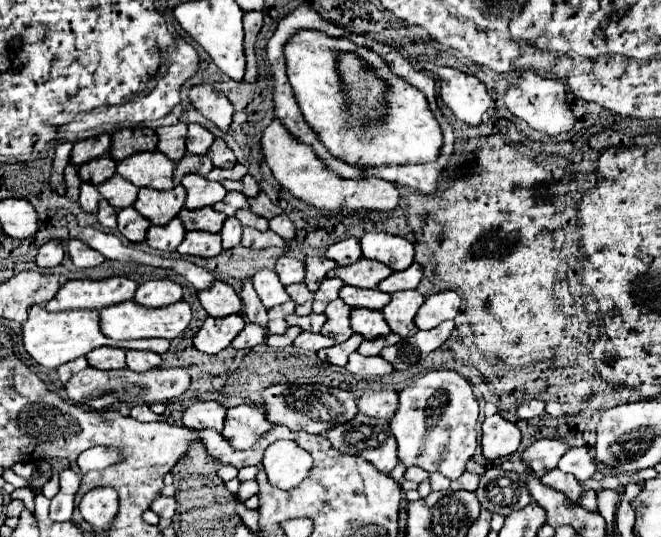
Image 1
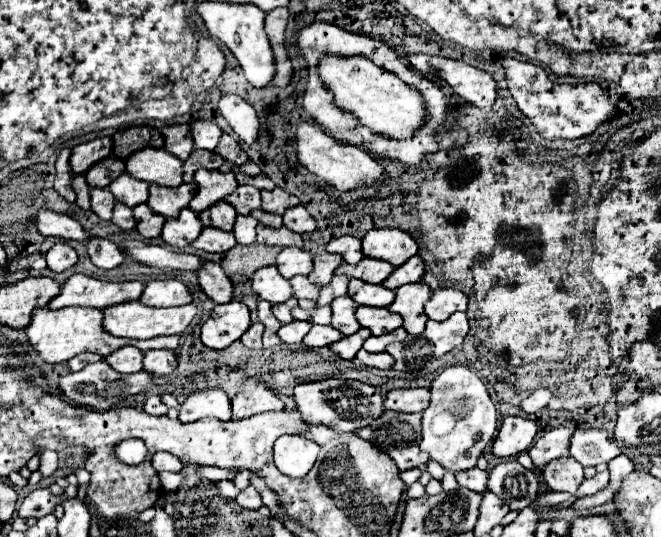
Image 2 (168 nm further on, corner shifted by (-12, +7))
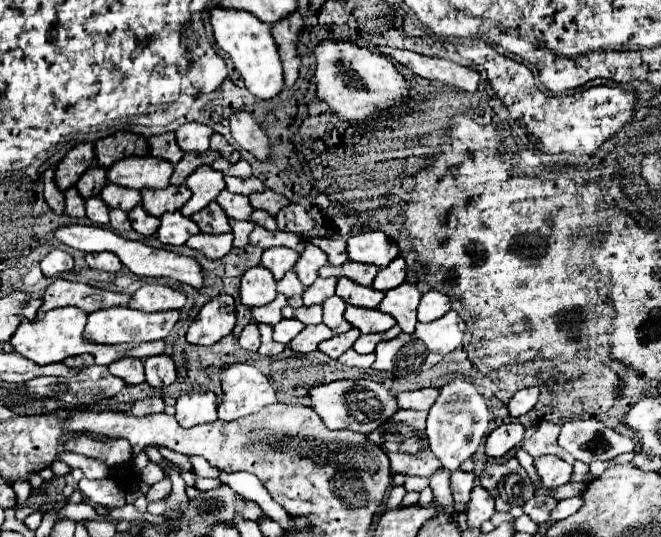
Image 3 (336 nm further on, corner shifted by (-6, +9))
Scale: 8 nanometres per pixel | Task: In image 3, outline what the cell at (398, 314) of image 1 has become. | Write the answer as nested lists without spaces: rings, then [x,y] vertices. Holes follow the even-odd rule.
[[[400,284],[398,288],[392,288],[386,292],[384,300],[380,302],[378,310],[384,310],[390,314],[396,324],[402,328],[402,332],[414,332],[416,326],[416,306],[420,302],[420,292],[414,284]]]

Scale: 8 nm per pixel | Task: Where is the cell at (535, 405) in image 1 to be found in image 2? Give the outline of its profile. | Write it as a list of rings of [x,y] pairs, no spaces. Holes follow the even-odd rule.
[[[538,388],[534,390],[528,398],[524,398],[524,402],[520,404],[520,408],[526,412],[526,414],[534,414],[538,410],[542,410],[544,406],[548,406],[552,394],[546,390],[546,388]]]

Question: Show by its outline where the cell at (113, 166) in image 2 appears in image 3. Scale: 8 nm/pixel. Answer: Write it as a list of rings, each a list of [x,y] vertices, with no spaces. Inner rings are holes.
[[[94,166],[86,174],[82,174],[82,178],[76,184],[76,190],[80,192],[82,198],[92,198],[98,196],[104,186],[106,186],[106,170],[102,170],[102,166]]]

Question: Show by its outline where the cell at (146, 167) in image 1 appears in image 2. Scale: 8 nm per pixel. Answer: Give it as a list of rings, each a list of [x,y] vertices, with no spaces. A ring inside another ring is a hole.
[[[142,148],[126,160],[126,172],[148,184],[180,186],[182,184],[182,160],[166,152],[164,148]]]

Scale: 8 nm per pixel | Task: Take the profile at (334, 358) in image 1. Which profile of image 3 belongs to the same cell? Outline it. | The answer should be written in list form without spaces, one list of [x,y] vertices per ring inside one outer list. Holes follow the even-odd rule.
[[[350,328],[346,334],[332,336],[330,340],[326,340],[326,342],[318,344],[318,350],[320,350],[320,352],[324,352],[324,354],[328,354],[330,358],[338,358],[340,354],[344,354],[346,350],[350,350],[350,348],[352,348],[352,344],[358,340],[358,336],[360,336],[360,332],[358,332],[358,330],[354,330],[354,328]]]

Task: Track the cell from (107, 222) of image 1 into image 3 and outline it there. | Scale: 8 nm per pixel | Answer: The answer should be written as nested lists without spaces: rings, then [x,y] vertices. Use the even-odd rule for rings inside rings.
[[[110,210],[110,226],[118,232],[126,232],[126,230],[132,230],[130,226],[130,220],[128,220],[128,214],[124,210]]]

